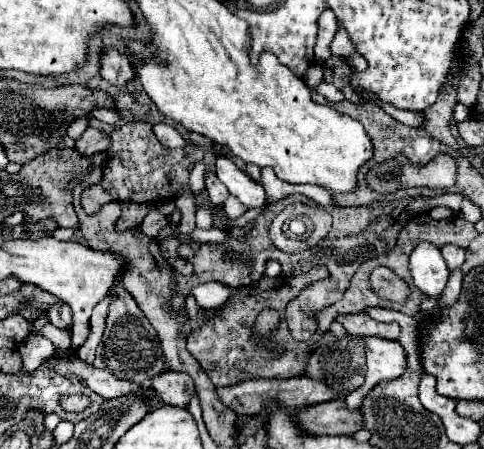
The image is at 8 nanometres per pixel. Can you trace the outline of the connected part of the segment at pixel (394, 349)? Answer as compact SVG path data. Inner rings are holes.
M366 338L366 382L344 400L348 406L358 408L366 392L370 392L382 380L394 380L406 372L406 350L398 340L386 342L384 338Z

